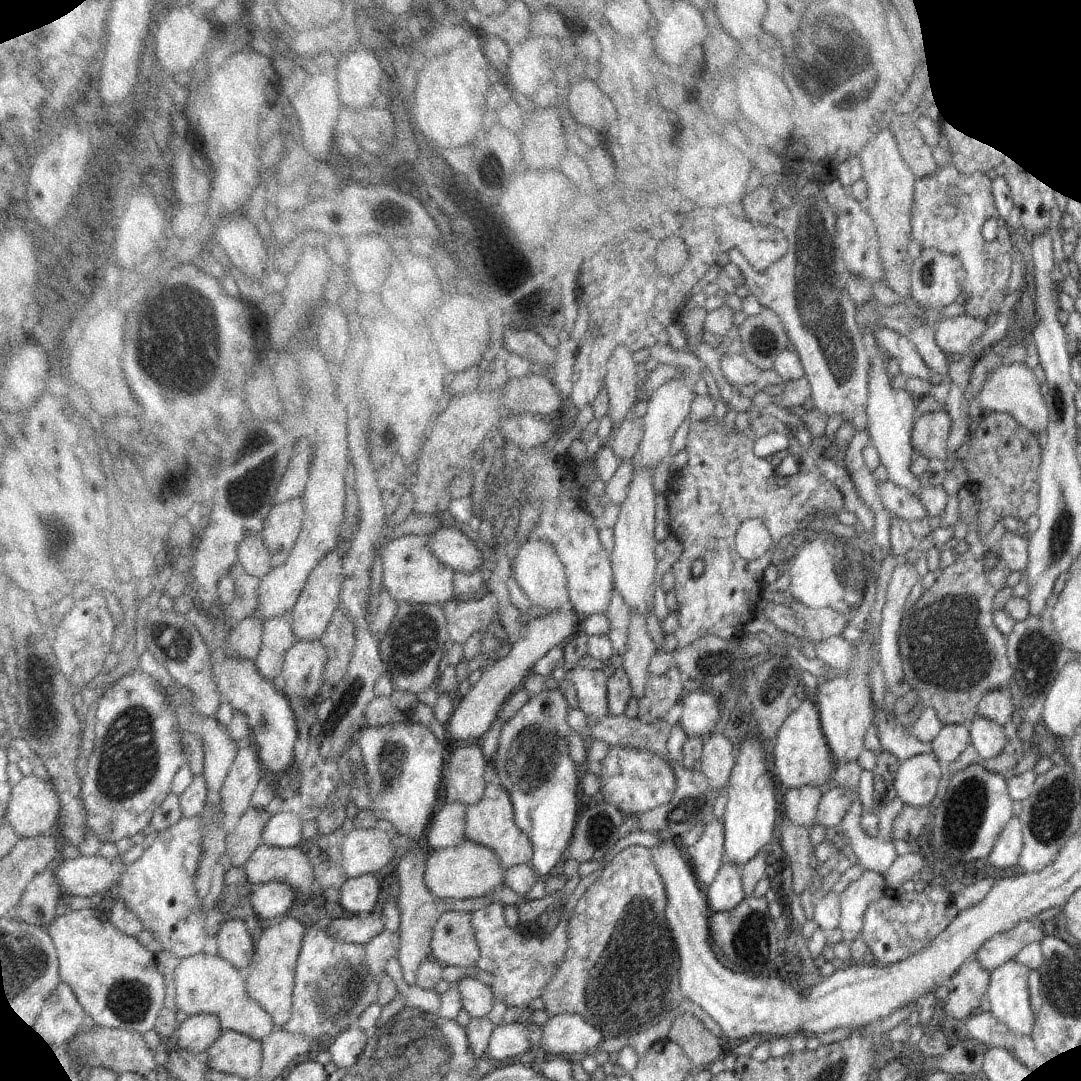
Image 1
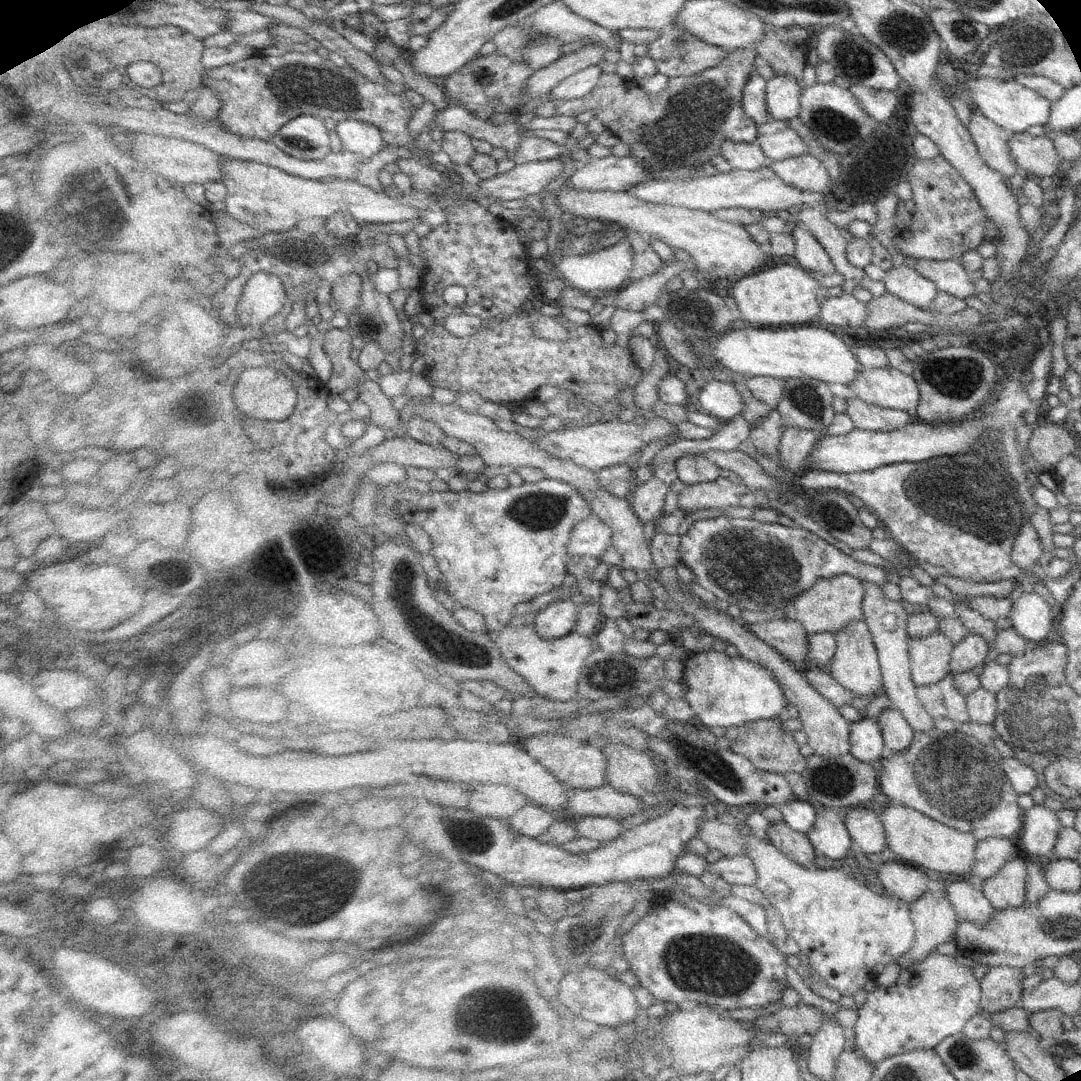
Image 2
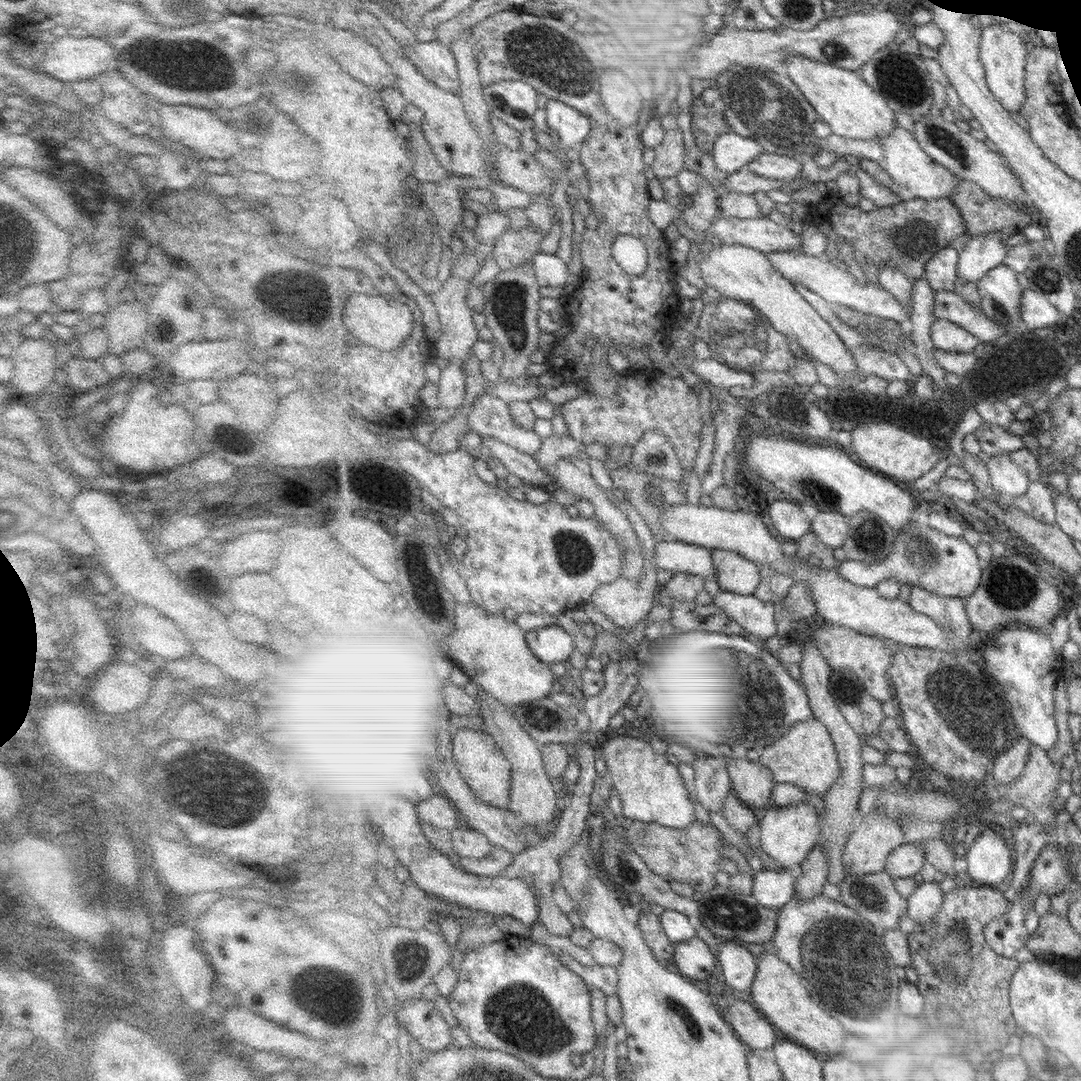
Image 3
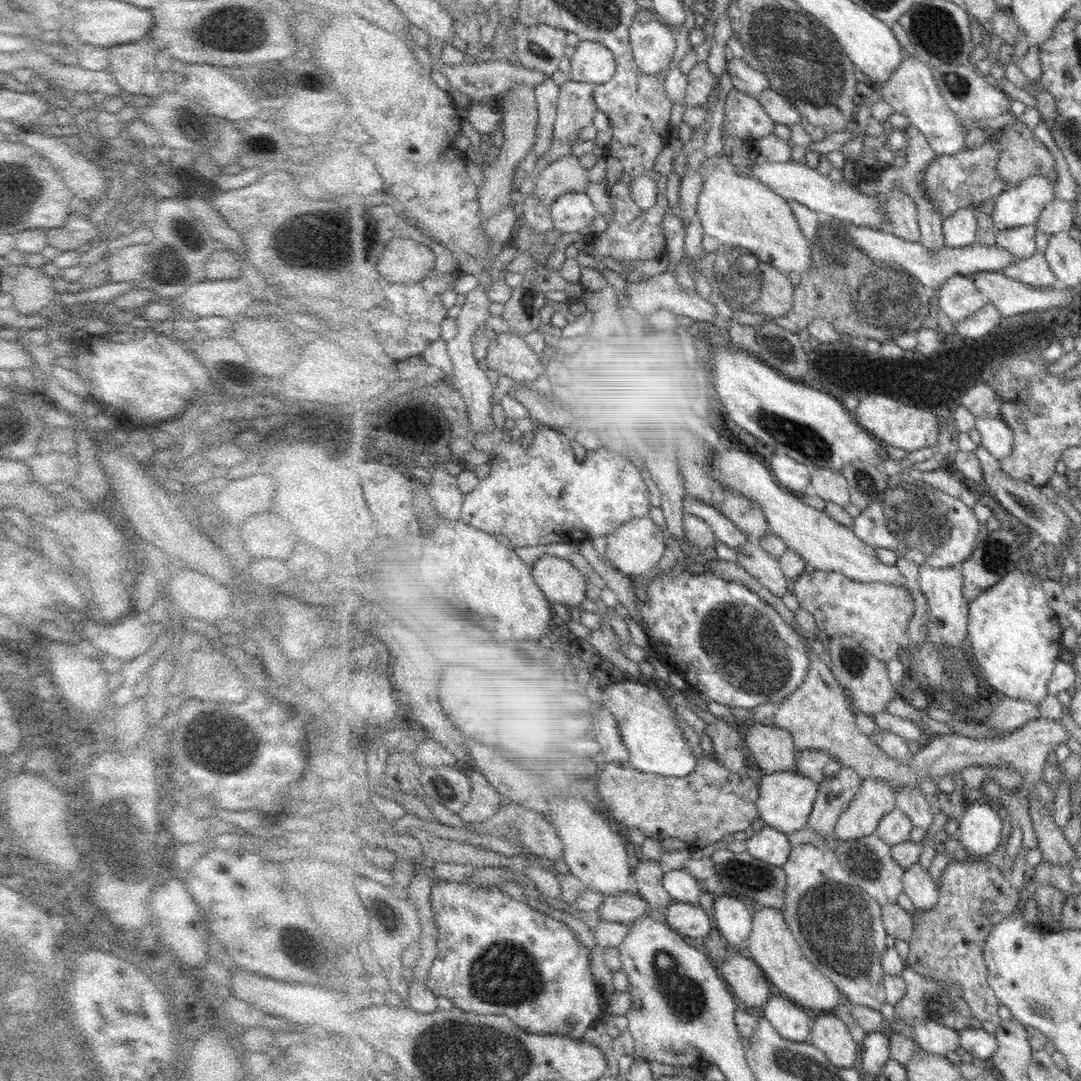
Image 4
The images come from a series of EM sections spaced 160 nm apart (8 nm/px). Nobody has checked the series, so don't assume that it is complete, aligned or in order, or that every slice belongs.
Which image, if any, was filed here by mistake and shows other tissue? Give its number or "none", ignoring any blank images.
none

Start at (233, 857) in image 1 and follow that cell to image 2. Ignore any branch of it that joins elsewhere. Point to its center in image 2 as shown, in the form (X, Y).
(797, 845)

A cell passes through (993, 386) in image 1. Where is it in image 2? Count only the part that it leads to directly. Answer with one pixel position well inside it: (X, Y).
(487, 7)

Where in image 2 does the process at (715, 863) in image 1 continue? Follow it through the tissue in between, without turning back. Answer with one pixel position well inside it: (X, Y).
(864, 415)

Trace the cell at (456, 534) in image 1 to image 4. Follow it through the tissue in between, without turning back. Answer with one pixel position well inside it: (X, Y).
(563, 583)

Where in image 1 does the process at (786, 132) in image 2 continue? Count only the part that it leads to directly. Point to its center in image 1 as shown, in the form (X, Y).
(953, 740)

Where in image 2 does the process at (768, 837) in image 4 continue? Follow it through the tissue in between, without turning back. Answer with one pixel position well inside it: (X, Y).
(867, 740)

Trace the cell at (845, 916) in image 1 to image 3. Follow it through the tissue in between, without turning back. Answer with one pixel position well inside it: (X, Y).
(1071, 518)

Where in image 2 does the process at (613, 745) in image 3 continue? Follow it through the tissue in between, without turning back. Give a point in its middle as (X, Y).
(724, 691)

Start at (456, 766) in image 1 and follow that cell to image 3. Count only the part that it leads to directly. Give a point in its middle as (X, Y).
(752, 783)

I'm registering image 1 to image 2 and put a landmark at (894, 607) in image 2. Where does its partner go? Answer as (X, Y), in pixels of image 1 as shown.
(505, 902)

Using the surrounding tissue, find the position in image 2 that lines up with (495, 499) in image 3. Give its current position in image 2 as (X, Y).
(439, 506)

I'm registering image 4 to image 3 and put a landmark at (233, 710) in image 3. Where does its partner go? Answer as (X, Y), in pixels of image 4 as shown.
(239, 657)

